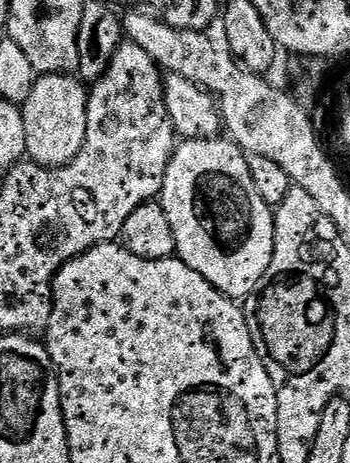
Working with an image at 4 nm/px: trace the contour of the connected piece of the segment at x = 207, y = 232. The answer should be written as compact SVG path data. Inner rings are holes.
M227 137L183 139L176 146L167 170L161 202L173 229L175 255L182 263L201 273L209 285L213 285L228 299L243 301L259 290L273 261L275 213L265 197L257 193L253 173L249 173L249 158L238 143Z

